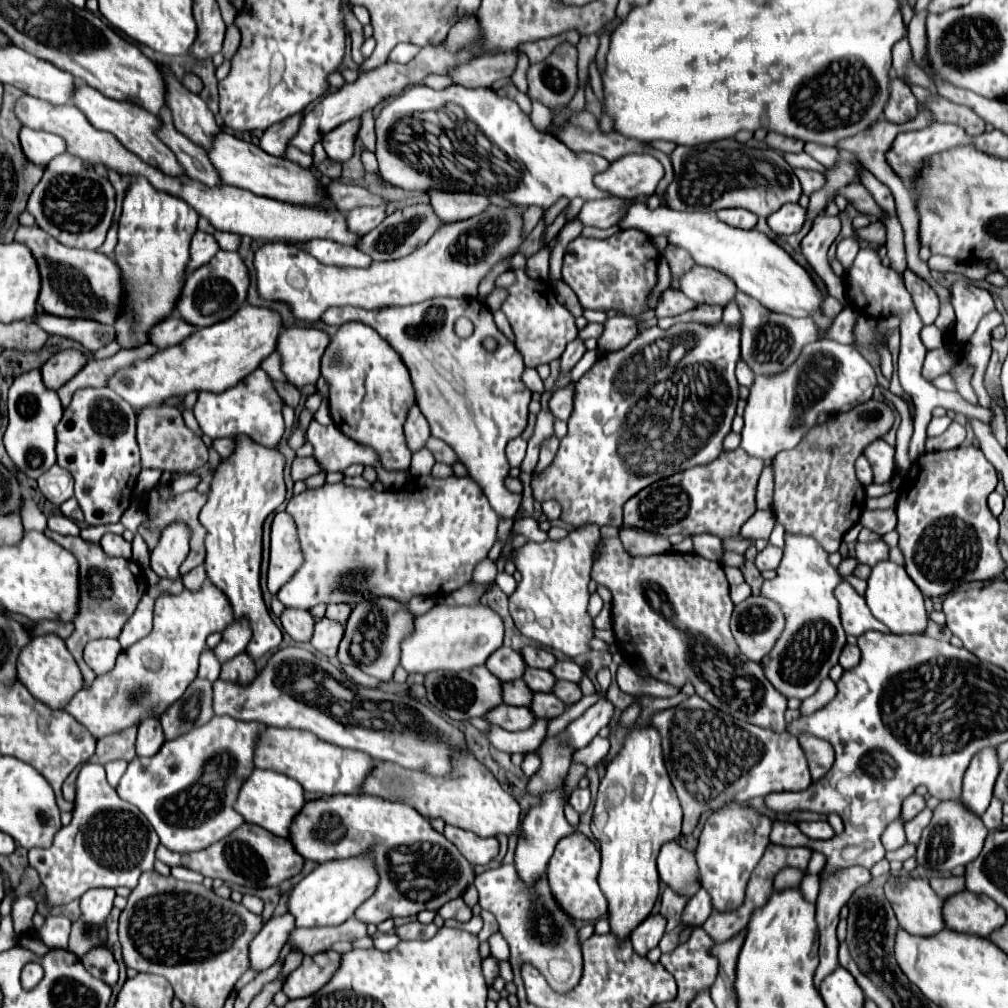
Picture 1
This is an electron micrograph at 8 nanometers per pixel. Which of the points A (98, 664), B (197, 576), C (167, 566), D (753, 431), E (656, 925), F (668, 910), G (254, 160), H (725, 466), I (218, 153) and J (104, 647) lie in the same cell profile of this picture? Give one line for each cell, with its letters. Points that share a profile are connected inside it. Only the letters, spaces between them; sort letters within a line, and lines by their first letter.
A J
B
C
D
E
F
G I
H

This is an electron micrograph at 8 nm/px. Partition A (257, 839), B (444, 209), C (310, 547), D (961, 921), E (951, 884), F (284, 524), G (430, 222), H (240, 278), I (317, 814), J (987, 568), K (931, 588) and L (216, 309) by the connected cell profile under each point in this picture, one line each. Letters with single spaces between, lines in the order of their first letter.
A
B
C
D
E
F
G
H L
I
J K

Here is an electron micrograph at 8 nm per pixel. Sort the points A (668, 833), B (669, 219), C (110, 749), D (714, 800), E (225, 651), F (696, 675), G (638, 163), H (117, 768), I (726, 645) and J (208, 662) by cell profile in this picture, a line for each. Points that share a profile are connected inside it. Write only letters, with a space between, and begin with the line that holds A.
A
B
C
D
E
F I
G
H
J

